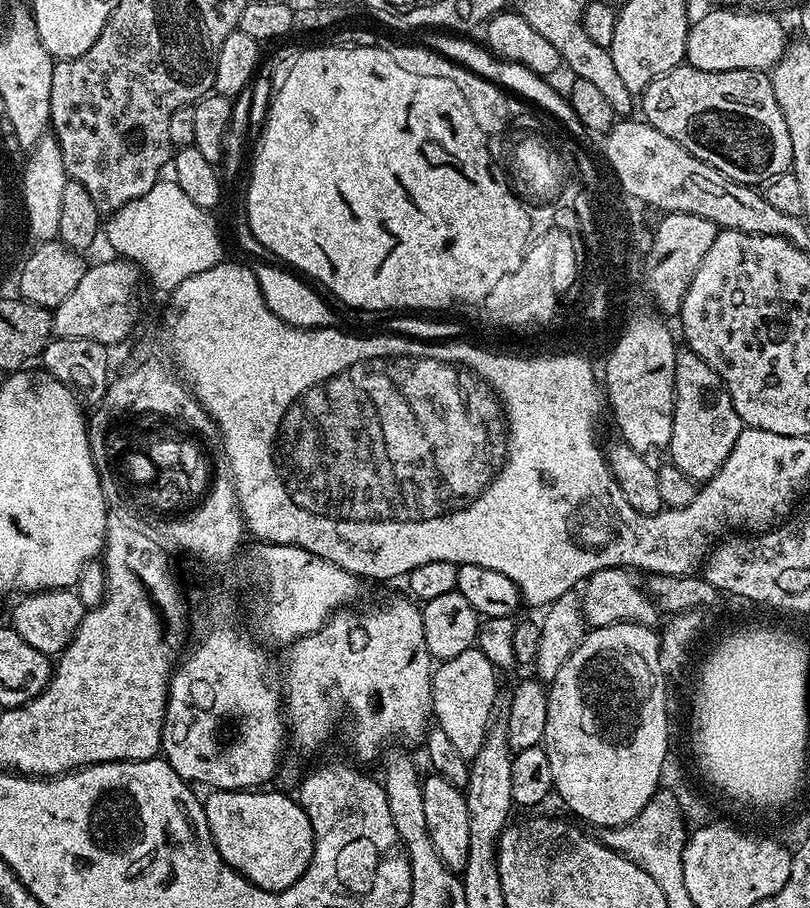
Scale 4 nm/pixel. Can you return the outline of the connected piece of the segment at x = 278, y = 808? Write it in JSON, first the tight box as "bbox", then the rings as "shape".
{"bbox":[203,792,312,892],"shape":[[[216,792],[203,797],[218,854],[235,872],[267,892],[281,892],[304,873],[312,857],[312,816],[284,792]]]}

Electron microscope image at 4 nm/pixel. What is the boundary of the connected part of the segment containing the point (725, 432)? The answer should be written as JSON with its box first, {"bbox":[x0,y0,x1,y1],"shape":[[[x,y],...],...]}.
{"bbox":[666,351,746,482],"shape":[[[681,351],[676,357],[676,397],[672,403],[672,429],[666,449],[667,455],[672,455],[669,456],[671,464],[678,470],[682,470],[682,474],[686,474],[693,482],[709,480],[725,461],[744,427],[746,426],[738,418],[738,410],[734,410],[734,402],[719,374],[692,351]]]}

